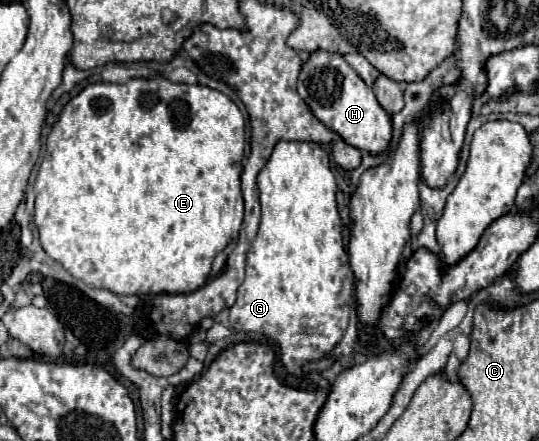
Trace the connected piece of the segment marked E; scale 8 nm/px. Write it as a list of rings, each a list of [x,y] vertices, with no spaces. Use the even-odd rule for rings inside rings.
[[[163,75],[135,77],[127,83],[93,83],[87,85],[75,99],[71,99],[59,121],[53,125],[47,137],[47,153],[39,167],[33,193],[35,193],[35,225],[45,253],[59,261],[73,277],[85,281],[91,287],[107,289],[115,295],[159,295],[159,293],[189,293],[203,287],[209,279],[217,277],[227,257],[219,253],[231,249],[239,237],[243,221],[243,199],[241,199],[241,171],[243,171],[243,149],[245,149],[245,119],[239,107],[221,91],[205,85],[183,85],[173,83]]]

